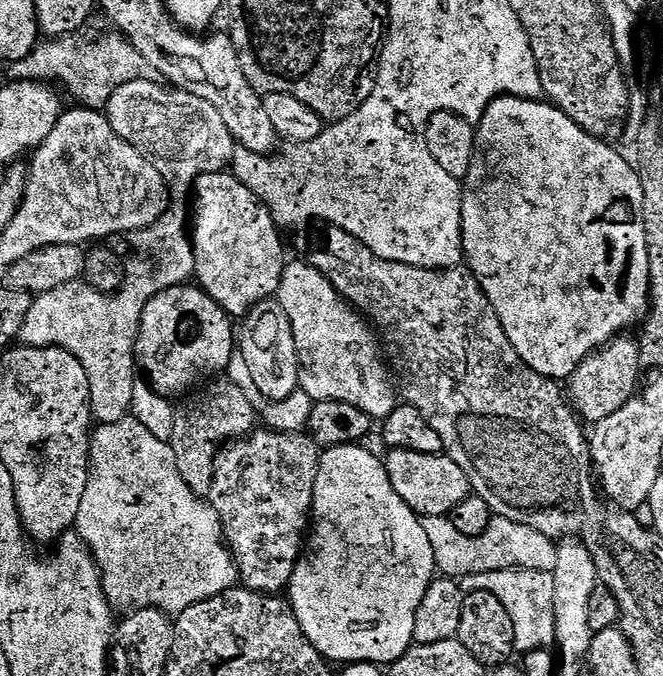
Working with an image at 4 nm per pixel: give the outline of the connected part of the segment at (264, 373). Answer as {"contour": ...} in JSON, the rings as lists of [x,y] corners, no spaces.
{"contour":[[[269,298],[258,302],[243,317],[241,324],[244,325],[238,328],[238,356],[244,359],[253,386],[268,402],[290,398],[300,388],[300,359],[296,356],[292,324],[286,318],[279,299]]]}

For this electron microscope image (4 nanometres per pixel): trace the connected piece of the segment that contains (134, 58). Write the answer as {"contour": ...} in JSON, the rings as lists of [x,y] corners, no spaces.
{"contour":[[[73,33],[71,36],[50,38],[39,43],[33,51],[24,59],[11,63],[11,76],[15,81],[34,80],[37,82],[47,82],[55,84],[58,82],[64,86],[67,92],[76,100],[79,105],[85,108],[96,110],[104,103],[116,89],[120,88],[126,81],[135,79],[138,62],[140,62],[139,52],[127,40],[116,34],[112,36],[96,36],[90,40],[84,38],[83,33]]]}

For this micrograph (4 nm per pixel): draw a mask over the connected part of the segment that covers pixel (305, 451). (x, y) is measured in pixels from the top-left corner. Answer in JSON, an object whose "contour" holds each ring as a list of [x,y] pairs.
{"contour":[[[253,430],[217,451],[216,464],[212,467],[212,485],[206,493],[206,500],[218,521],[243,587],[265,594],[280,594],[287,589],[288,579],[292,577],[296,561],[306,544],[321,455],[321,449],[307,434],[269,430]]]}

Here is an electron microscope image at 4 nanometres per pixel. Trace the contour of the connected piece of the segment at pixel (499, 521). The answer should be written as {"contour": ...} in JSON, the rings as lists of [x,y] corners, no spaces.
{"contour":[[[426,516],[421,519],[421,524],[434,550],[437,571],[448,578],[472,578],[488,572],[511,570],[549,573],[555,566],[556,548],[549,537],[504,517],[493,517],[485,531],[476,536],[458,532],[449,517]]]}

